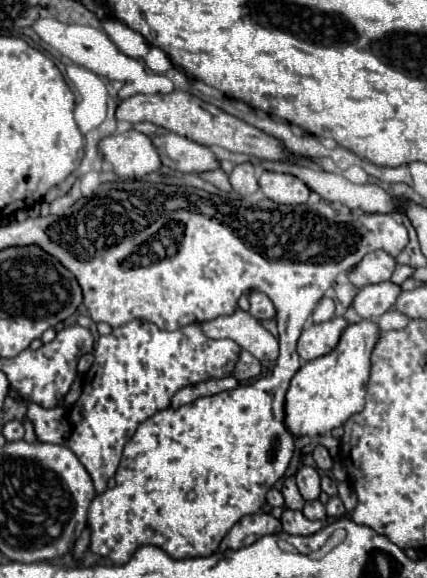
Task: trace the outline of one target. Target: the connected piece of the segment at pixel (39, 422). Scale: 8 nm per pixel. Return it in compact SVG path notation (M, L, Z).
M31 403L27 409L27 417L33 421L39 441L63 445L71 433L71 425L69 425L67 415L61 407L43 409L43 407Z

